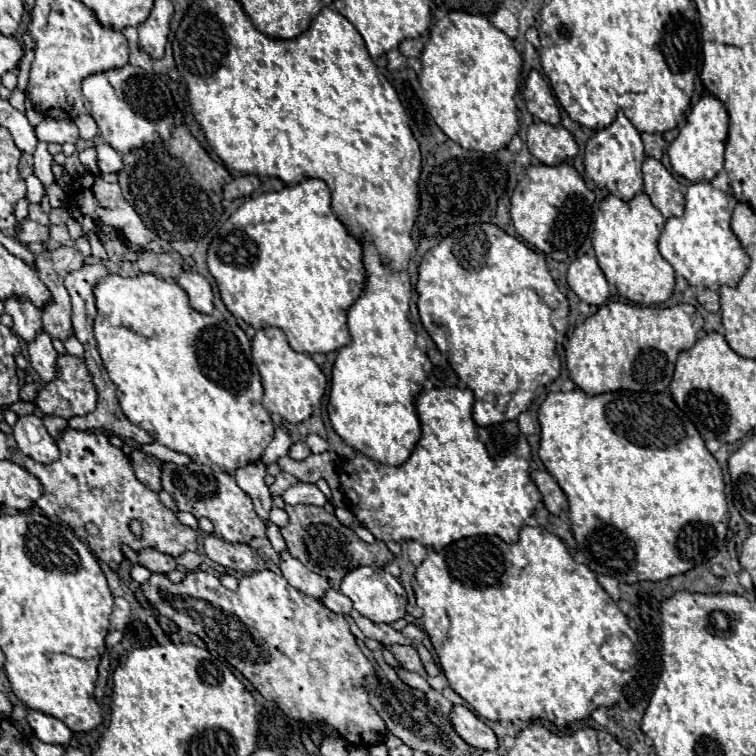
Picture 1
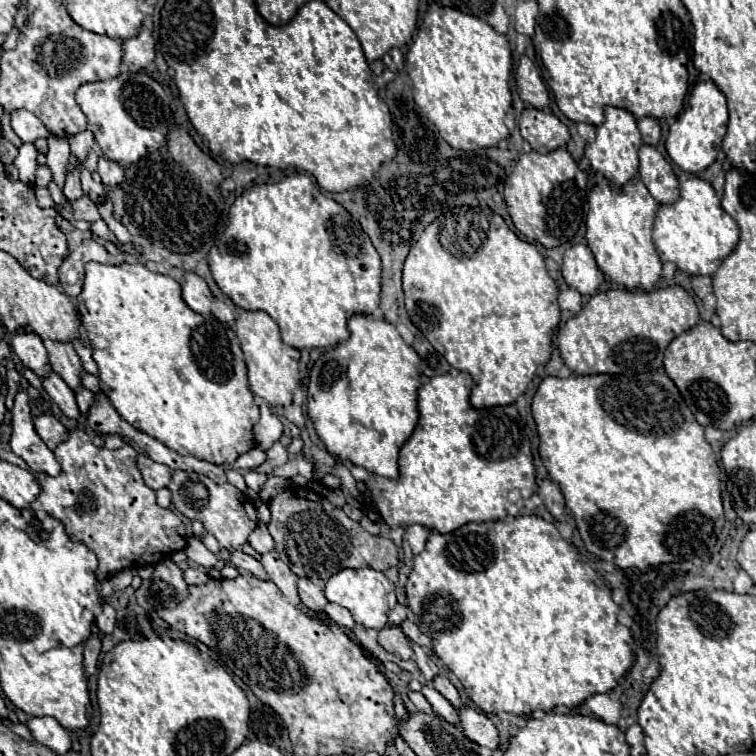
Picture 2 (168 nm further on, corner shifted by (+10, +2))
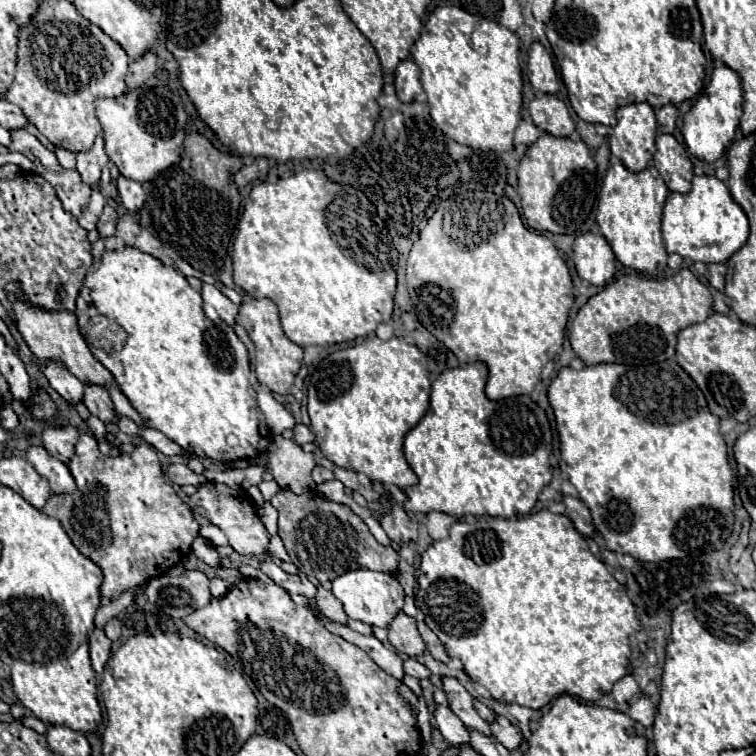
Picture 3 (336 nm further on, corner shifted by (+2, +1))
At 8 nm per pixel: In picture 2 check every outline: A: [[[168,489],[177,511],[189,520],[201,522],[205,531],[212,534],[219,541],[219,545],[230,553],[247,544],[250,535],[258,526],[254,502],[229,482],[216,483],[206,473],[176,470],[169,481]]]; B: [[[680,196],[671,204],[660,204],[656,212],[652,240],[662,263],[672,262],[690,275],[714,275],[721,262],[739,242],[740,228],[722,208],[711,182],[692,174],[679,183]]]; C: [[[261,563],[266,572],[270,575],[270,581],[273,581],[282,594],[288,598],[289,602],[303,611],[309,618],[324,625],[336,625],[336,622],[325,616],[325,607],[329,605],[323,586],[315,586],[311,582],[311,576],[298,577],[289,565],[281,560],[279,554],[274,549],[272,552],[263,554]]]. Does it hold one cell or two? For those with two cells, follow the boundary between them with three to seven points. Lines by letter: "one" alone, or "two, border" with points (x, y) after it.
A: one
B: one
C: two, border (298, 577), (297, 595), (302, 603), (313, 612), (324, 615)

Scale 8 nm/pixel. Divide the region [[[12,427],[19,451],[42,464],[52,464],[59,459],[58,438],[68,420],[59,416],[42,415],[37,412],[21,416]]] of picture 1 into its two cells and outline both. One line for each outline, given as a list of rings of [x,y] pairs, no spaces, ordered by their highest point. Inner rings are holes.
[[[35,412],[18,419],[12,427],[12,435],[19,451],[42,464],[57,461],[60,455],[58,443],[45,429],[42,417]]]
[[[42,415],[41,417],[49,435],[51,435],[54,440],[58,441],[63,430],[68,428],[68,420],[66,420],[66,418],[52,415]]]

